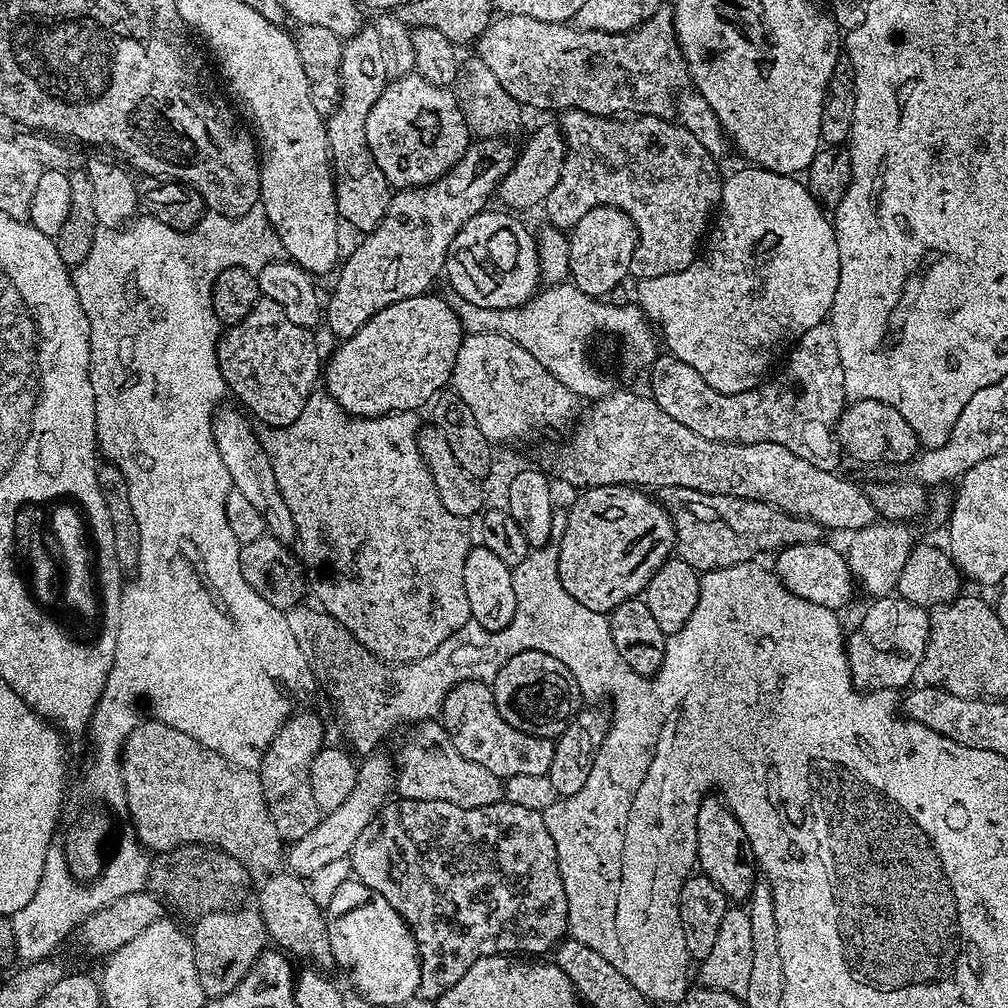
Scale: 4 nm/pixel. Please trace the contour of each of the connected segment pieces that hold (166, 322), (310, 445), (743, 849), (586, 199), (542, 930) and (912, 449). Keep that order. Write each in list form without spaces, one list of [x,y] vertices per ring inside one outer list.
[[[257,206],[251,208],[246,214],[242,214],[238,218],[231,220],[229,216],[218,216],[215,214],[205,215],[203,221],[196,225],[195,228],[179,232],[170,226],[166,226],[166,222],[158,222],[147,214],[141,215],[139,218],[133,219],[131,223],[122,228],[100,228],[94,238],[94,246],[90,246],[90,254],[86,254],[86,258],[82,263],[75,265],[71,269],[72,281],[74,282],[74,290],[78,290],[78,302],[82,302],[82,310],[86,310],[86,318],[90,322],[90,362],[88,363],[88,373],[90,374],[90,386],[94,386],[94,394],[96,395],[96,443],[98,445],[98,452],[107,463],[118,466],[118,470],[122,470],[122,475],[126,477],[126,486],[130,494],[130,506],[134,510],[134,518],[138,522],[138,534],[140,535],[140,549],[138,550],[138,562],[136,563],[136,571],[134,578],[123,585],[120,593],[120,617],[118,618],[118,630],[116,631],[116,645],[114,646],[113,662],[110,666],[110,672],[106,678],[106,686],[102,690],[102,698],[98,698],[96,709],[92,715],[92,720],[88,724],[88,731],[86,733],[87,748],[86,750],[94,750],[96,754],[100,754],[100,748],[104,750],[112,750],[117,748],[119,752],[123,750],[126,738],[131,732],[134,731],[136,725],[145,718],[151,718],[162,722],[171,728],[182,730],[182,734],[190,734],[190,738],[194,738],[194,742],[202,742],[202,746],[212,748],[214,754],[222,754],[222,758],[226,758],[234,766],[238,766],[238,750],[242,748],[242,738],[248,734],[254,718],[256,718],[256,708],[254,708],[254,684],[256,680],[268,680],[268,692],[272,692],[272,700],[280,700],[280,720],[276,720],[279,728],[272,728],[272,733],[275,736],[278,730],[287,722],[288,717],[293,715],[294,707],[292,708],[292,692],[300,692],[309,683],[313,683],[314,677],[312,675],[311,667],[308,663],[308,656],[302,651],[298,650],[298,641],[294,639],[294,634],[290,634],[290,626],[286,622],[284,612],[279,608],[270,606],[270,602],[266,602],[266,598],[262,598],[262,594],[258,594],[253,588],[242,578],[242,570],[240,569],[240,550],[241,545],[234,538],[234,534],[230,531],[230,522],[226,522],[226,498],[228,493],[233,491],[232,479],[226,470],[226,466],[222,466],[222,458],[218,454],[218,446],[214,446],[214,434],[212,433],[212,414],[216,411],[220,400],[226,396],[226,385],[222,378],[222,370],[218,366],[218,358],[216,357],[216,343],[220,340],[222,325],[220,319],[214,314],[214,306],[212,305],[212,291],[214,290],[214,278],[218,278],[218,274],[224,268],[230,266],[238,266],[239,268],[252,268],[253,266],[263,266],[265,264],[272,264],[275,260],[285,259],[286,253],[282,242],[278,238],[278,234],[272,229],[272,223],[266,218],[263,207]]]
[[[317,390],[306,402],[300,417],[286,429],[287,435],[296,439],[296,448],[304,452],[304,493],[288,492],[286,499],[290,506],[290,514],[294,514],[294,526],[298,541],[298,556],[306,569],[306,580],[316,591],[315,603],[323,611],[329,612],[358,642],[366,649],[389,662],[407,662],[420,660],[426,654],[434,654],[454,630],[472,619],[470,601],[466,598],[466,582],[462,582],[462,566],[466,566],[466,554],[470,547],[468,541],[469,521],[462,516],[450,514],[446,506],[442,506],[442,498],[438,498],[438,490],[434,486],[434,478],[430,478],[430,470],[425,466],[422,454],[418,450],[418,433],[422,427],[416,412],[391,412],[385,416],[352,416],[327,391]]]
[[[705,798],[698,806],[696,819],[696,863],[699,871],[714,886],[724,891],[732,902],[744,902],[752,894],[752,888],[758,879],[756,855],[752,853],[750,842],[746,838],[746,830],[738,822],[723,799]]]
[[[573,108],[567,109],[561,116],[564,117],[559,118],[558,125],[561,134],[564,136],[564,165],[562,166],[560,177],[554,186],[554,190],[550,190],[550,194],[544,197],[542,201],[542,209],[544,208],[545,214],[548,215],[547,223],[553,228],[571,230],[578,222],[578,218],[582,218],[582,214],[594,210],[600,204],[609,204],[611,208],[622,210],[628,215],[636,227],[638,243],[634,250],[634,258],[632,259],[631,275],[633,277],[661,276],[662,274],[674,274],[678,270],[686,270],[686,266],[690,266],[692,261],[696,259],[698,249],[701,247],[702,241],[709,231],[710,217],[720,203],[724,180],[722,179],[722,175],[720,176],[719,166],[721,165],[718,163],[718,160],[707,153],[706,146],[702,146],[702,142],[698,142],[698,138],[694,138],[694,134],[690,134],[690,130],[686,130],[679,122],[672,118],[642,115],[637,115],[635,118],[624,118],[619,121],[619,123],[621,122],[620,132],[616,132],[617,121],[606,116],[586,114],[582,110],[574,110]]]
[[[403,798],[397,799],[397,801],[397,804],[392,804],[393,802],[385,803],[384,807],[377,812],[374,819],[370,822],[370,826],[366,826],[366,830],[362,830],[362,834],[358,834],[358,842],[354,842],[354,846],[350,853],[350,859],[352,861],[352,871],[355,879],[361,880],[366,886],[370,886],[370,890],[382,894],[382,898],[386,898],[386,902],[390,902],[390,906],[394,906],[394,910],[398,910],[398,914],[406,923],[408,923],[408,929],[412,931],[412,937],[414,938],[416,949],[420,955],[419,999],[431,1000],[433,1002],[439,1000],[442,994],[446,994],[446,990],[450,990],[450,986],[454,986],[454,982],[458,982],[458,978],[462,978],[462,974],[466,974],[466,970],[470,970],[470,966],[474,966],[474,962],[478,962],[482,958],[486,958],[487,956],[506,956],[509,954],[544,954],[540,952],[547,952],[548,954],[568,936],[566,890],[562,886],[562,874],[558,870],[558,854],[554,850],[554,838],[550,838],[550,830],[546,830],[543,812],[526,810],[526,806],[514,806],[507,802],[491,804],[490,806],[478,806],[477,808],[463,808],[462,806],[454,806],[450,802],[426,802],[425,800],[406,800]]]
[[[853,399],[836,423],[836,438],[845,457],[853,456],[864,464],[907,465],[918,452],[918,441],[910,422],[906,422],[894,406],[886,406],[877,400]]]

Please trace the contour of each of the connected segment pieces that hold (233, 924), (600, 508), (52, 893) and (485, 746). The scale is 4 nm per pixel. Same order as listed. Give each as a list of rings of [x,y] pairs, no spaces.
[[[241,906],[230,912],[211,912],[199,917],[190,928],[194,950],[194,970],[198,970],[198,982],[205,997],[215,998],[235,992],[236,987],[256,959],[269,947],[270,937],[264,919],[255,907]]]
[[[607,484],[597,488],[586,488],[567,509],[568,517],[564,533],[560,535],[558,570],[556,577],[566,586],[570,598],[578,598],[582,606],[595,612],[610,613],[619,604],[635,600],[643,593],[645,586],[654,578],[658,566],[665,564],[673,555],[676,535],[668,512],[659,499],[652,500],[647,491],[631,484]]]
[[[52,843],[46,850],[46,866],[42,866],[42,879],[38,882],[38,890],[34,890],[34,898],[30,898],[30,902],[26,902],[22,910],[10,917],[14,926],[17,957],[24,962],[51,957],[55,953],[52,951],[67,936],[69,939],[82,921],[90,918],[90,914],[110,906],[110,902],[118,902],[118,898],[126,898],[126,894],[145,891],[148,886],[150,856],[147,851],[139,851],[116,852],[113,856],[109,855],[104,871],[94,882],[78,882],[68,865],[63,843]]]
[[[463,680],[446,694],[440,705],[439,723],[444,725],[450,742],[454,742],[454,750],[462,754],[470,762],[478,762],[478,766],[486,766],[490,774],[507,778],[514,774],[548,775],[550,762],[554,762],[555,743],[541,736],[526,734],[522,730],[514,730],[502,714],[498,714],[498,706],[492,697],[492,689],[483,680]]]

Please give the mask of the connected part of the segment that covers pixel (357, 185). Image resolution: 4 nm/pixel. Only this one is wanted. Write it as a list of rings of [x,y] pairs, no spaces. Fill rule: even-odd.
[[[364,26],[355,36],[347,37],[343,41],[342,50],[342,94],[338,106],[326,117],[328,129],[328,154],[332,158],[332,177],[336,179],[336,212],[341,221],[352,228],[357,228],[360,234],[372,232],[382,222],[386,214],[386,206],[390,206],[394,195],[388,183],[386,174],[374,162],[374,154],[370,154],[370,142],[366,142],[366,118],[370,118],[370,110],[374,110],[374,102],[382,98],[382,90],[388,85],[389,79],[384,69],[382,49],[378,43],[375,27]]]

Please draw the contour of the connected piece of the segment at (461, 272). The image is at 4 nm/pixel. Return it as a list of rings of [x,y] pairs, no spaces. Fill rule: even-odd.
[[[485,210],[474,214],[454,234],[454,242],[448,247],[448,257],[444,263],[446,280],[452,283],[452,288],[459,299],[470,302],[474,306],[483,308],[516,308],[520,304],[527,304],[529,300],[537,295],[540,279],[540,256],[536,253],[537,237],[528,233],[528,228],[519,220],[519,215],[508,210],[492,212]]]

